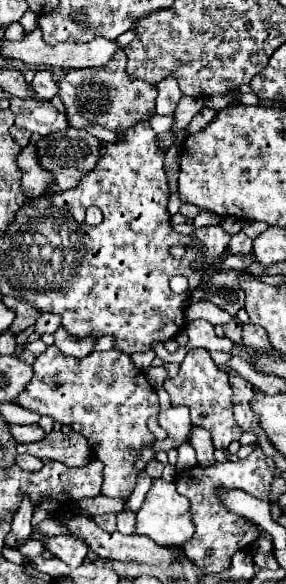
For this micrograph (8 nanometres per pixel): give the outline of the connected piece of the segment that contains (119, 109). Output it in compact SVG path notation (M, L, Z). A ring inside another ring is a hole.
M117 52L109 64L99 68L69 70L59 80L59 98L67 108L67 120L75 128L85 128L87 124L101 124L113 132L129 128L135 120L143 120L147 112L155 106L157 88L145 80L127 76L127 56Z

